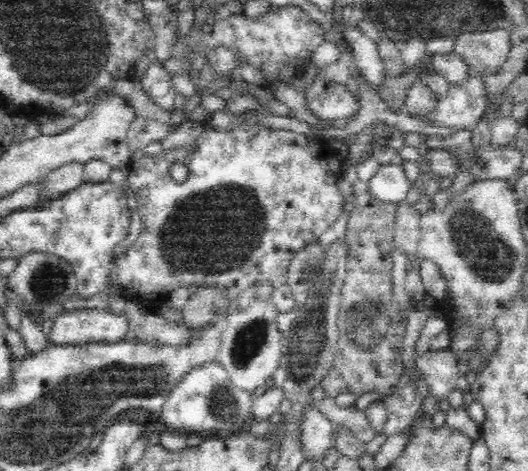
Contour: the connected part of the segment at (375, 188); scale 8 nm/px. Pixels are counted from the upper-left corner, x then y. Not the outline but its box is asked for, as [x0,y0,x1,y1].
[363,164,409,204]

